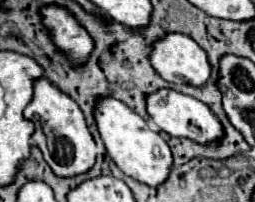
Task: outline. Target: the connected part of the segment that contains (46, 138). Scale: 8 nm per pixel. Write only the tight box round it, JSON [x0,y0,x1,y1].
[25,78,97,178]

